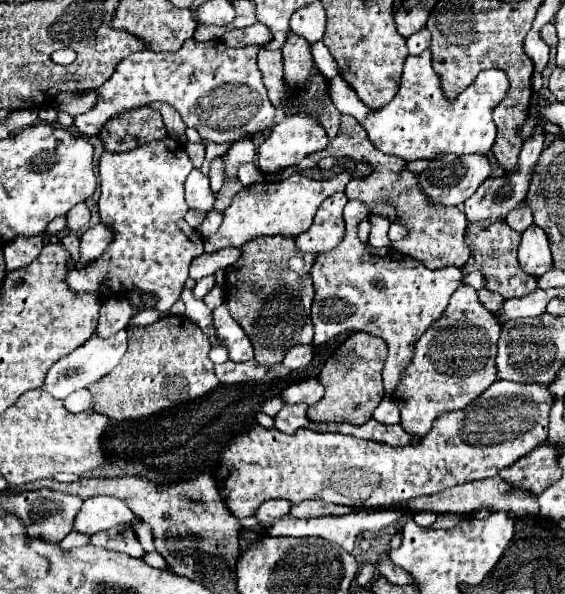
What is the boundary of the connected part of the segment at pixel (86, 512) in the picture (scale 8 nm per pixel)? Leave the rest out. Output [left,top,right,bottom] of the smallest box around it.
[73,497,139,535]

